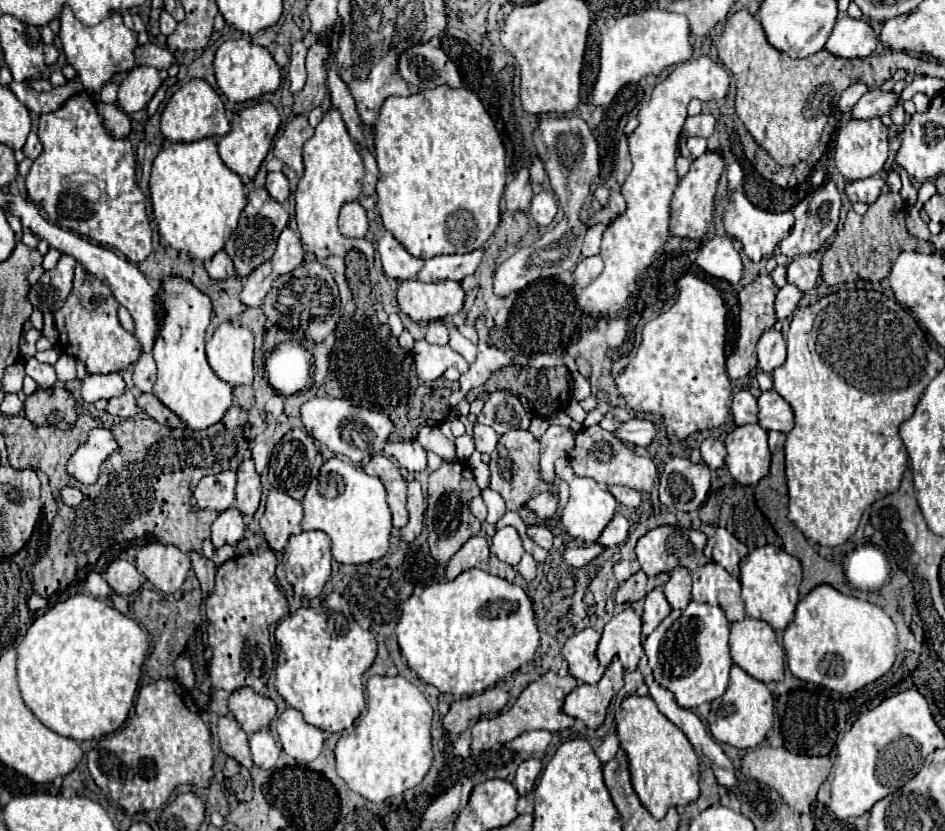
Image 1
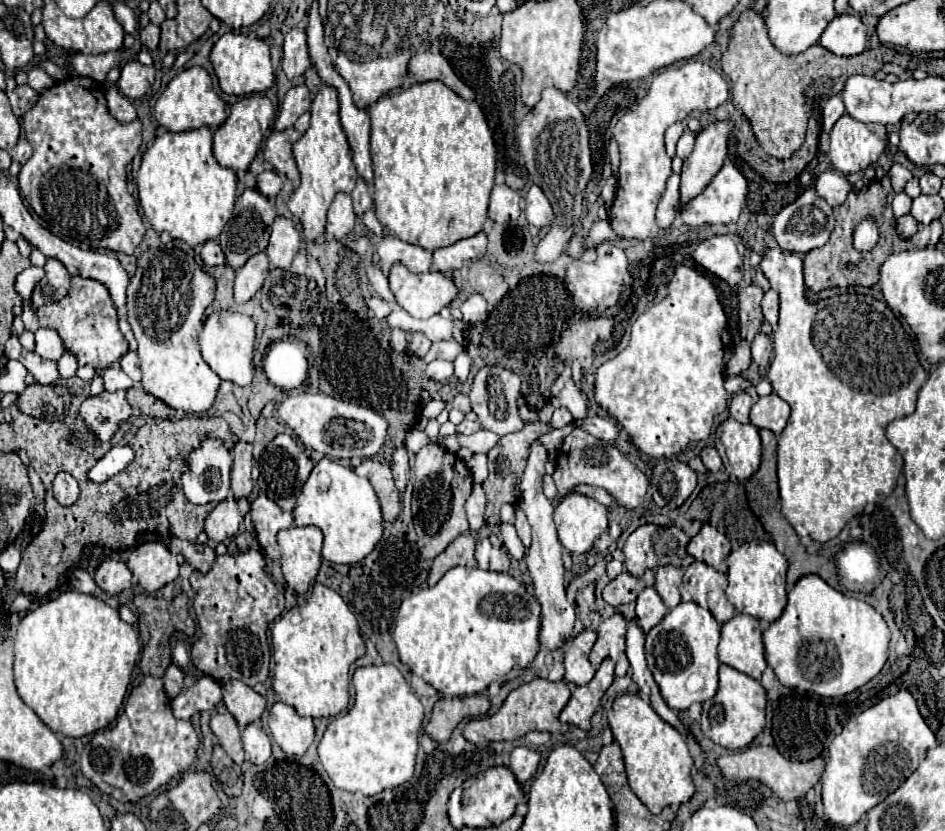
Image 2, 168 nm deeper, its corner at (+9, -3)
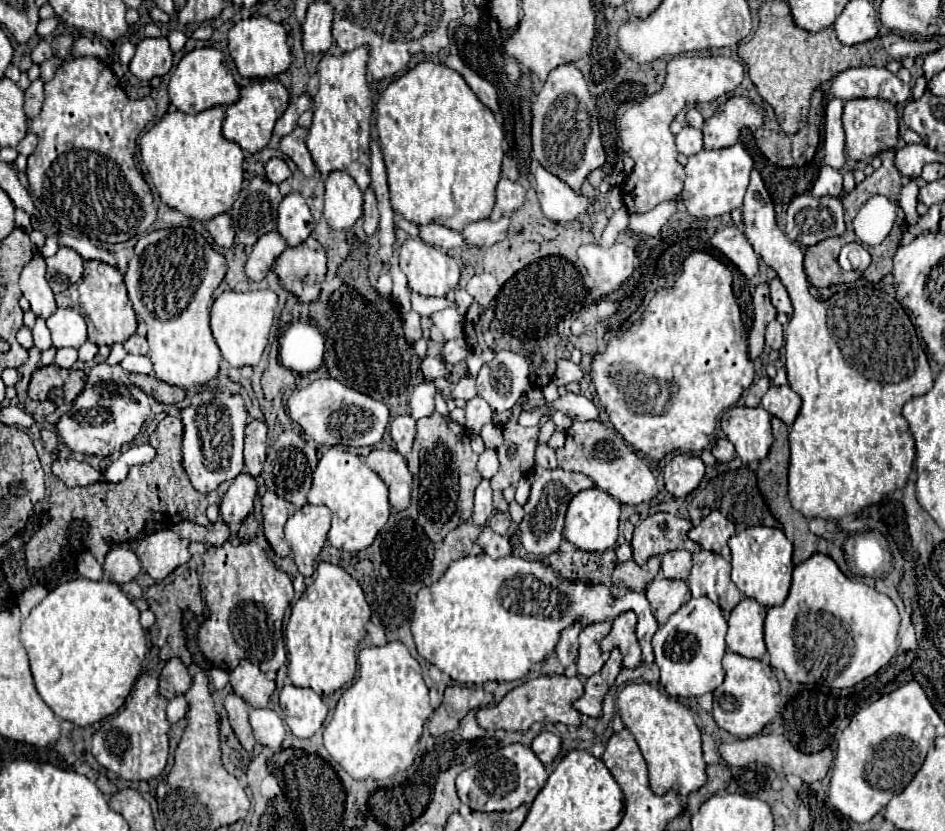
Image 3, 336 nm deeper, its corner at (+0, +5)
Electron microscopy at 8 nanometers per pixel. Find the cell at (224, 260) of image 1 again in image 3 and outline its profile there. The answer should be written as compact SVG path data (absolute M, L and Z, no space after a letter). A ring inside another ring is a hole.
M220 214L218 218L212 218L206 222L210 236L214 238L214 244L220 248L232 248L234 246L234 228L228 214Z

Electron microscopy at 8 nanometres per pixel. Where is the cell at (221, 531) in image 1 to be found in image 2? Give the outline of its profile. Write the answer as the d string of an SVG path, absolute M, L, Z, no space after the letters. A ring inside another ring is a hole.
M227 496L209 512L205 520L205 532L209 540L223 542L239 532L241 522L243 522L243 514L237 508L237 500L233 496Z

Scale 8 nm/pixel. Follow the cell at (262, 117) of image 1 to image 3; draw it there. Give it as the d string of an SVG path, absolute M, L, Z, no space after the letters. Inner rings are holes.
M262 80L258 84L242 88L238 102L234 102L226 108L226 118L224 118L224 124L222 124L224 138L230 140L230 142L236 142L242 150L246 150L250 154L260 152L270 142L274 124L282 116L282 110L286 110L288 100L290 100L288 90L280 82Z

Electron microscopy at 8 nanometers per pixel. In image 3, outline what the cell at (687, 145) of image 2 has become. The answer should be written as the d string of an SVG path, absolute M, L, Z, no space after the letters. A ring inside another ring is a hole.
M684 126L682 132L676 136L676 146L678 146L678 152L686 156L698 154L702 150L702 132L698 128Z

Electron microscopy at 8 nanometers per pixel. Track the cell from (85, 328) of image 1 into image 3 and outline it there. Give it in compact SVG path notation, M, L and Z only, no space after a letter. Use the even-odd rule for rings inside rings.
M84 262L84 274L82 280L76 284L78 296L74 298L74 308L84 316L88 324L88 340L94 342L96 346L114 346L126 342L134 332L136 332L136 314L132 310L132 302L126 294L124 286L124 276L118 272L114 266L106 266L104 262Z

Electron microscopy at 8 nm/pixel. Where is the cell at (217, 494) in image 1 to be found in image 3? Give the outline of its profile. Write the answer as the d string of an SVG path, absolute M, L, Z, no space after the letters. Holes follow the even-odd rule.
M200 392L192 398L192 404L182 412L184 422L184 470L192 486L208 494L216 490L222 482L232 482L242 474L242 446L244 446L244 428L246 428L246 410L240 396L228 396L224 392Z

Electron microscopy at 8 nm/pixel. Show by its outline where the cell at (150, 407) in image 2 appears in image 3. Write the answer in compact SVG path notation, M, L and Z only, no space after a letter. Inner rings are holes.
M132 374L130 382L136 384L140 390L144 390L148 396L152 396L156 402L160 404L178 404L184 400L186 392L178 386L170 386L158 378L150 376L142 376L142 374Z

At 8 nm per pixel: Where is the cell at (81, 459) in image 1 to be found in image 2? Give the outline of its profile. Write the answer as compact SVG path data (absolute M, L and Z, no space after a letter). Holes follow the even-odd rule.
M113 446L91 470L89 470L89 480L93 482L107 482L109 478L113 478L115 474L119 474L121 470L125 470L125 466L129 466L133 462L135 454L129 446Z

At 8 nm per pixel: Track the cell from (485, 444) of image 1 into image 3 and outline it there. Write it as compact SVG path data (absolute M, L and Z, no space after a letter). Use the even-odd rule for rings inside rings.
M480 396L468 400L466 402L466 428L470 432L478 434L482 430L482 426L490 422L490 414L492 414L490 406Z

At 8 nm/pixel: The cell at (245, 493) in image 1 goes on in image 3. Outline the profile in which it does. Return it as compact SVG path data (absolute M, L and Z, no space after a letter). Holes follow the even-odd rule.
M252 420L246 426L246 444L244 444L244 472L258 476L266 460L266 424L262 420Z

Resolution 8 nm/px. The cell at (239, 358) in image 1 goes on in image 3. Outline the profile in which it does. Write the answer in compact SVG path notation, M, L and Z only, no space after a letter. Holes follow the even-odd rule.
M254 290L254 292L222 292L210 310L210 328L212 336L232 368L256 366L262 358L262 352L268 344L268 332L274 320L278 298L272 290Z

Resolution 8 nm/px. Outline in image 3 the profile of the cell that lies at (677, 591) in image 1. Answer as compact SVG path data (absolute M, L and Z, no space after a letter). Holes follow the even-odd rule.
M674 550L660 556L662 560L662 574L668 580L686 580L690 576L690 562L692 554L686 550Z

